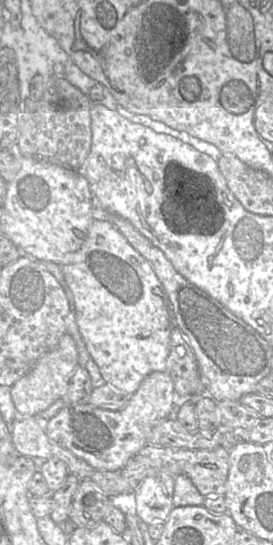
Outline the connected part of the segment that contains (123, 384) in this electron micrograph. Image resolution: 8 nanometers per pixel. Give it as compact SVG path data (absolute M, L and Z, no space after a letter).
M94 219L89 226L86 240L81 248L71 256L65 256L59 265L61 266L65 282L73 295L75 318L79 332L85 342L87 351L89 352L92 360L94 360L98 366L102 378L107 384L111 385L115 389L132 395L136 392L147 375L154 371L167 371L170 335L172 329L176 326L173 307L151 264L128 243L126 238L113 224L105 220Z

